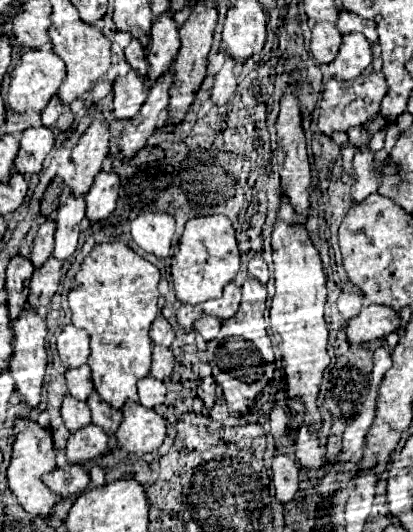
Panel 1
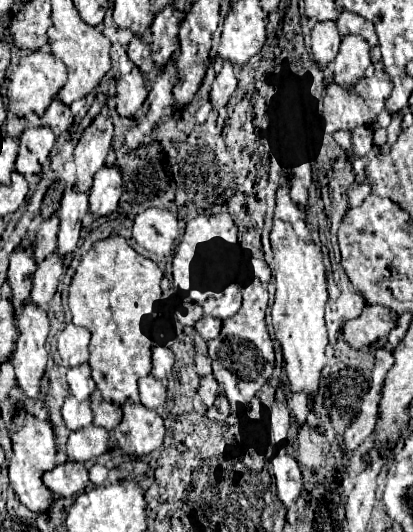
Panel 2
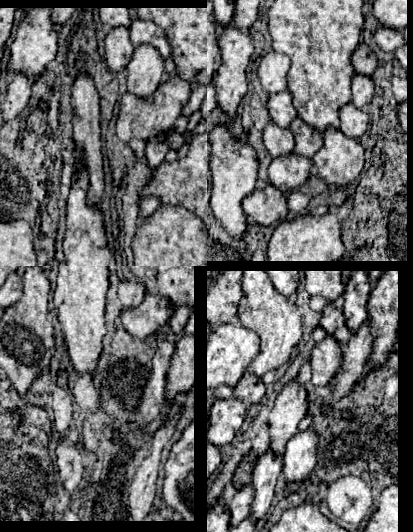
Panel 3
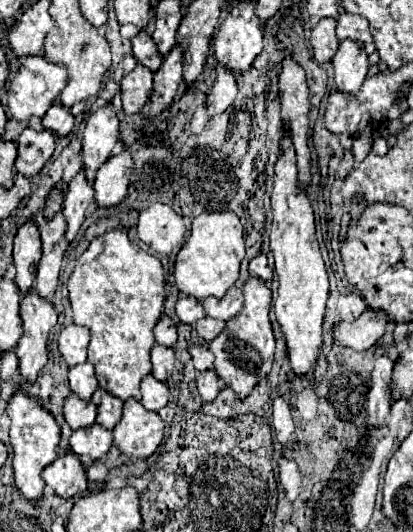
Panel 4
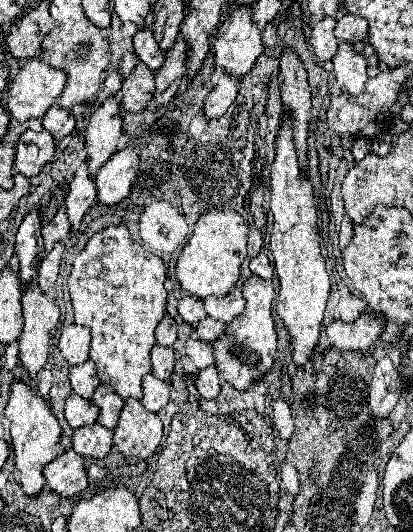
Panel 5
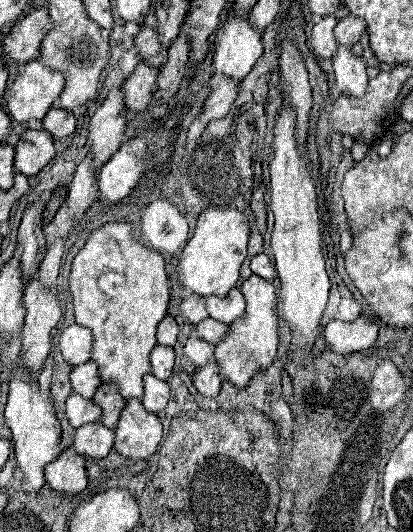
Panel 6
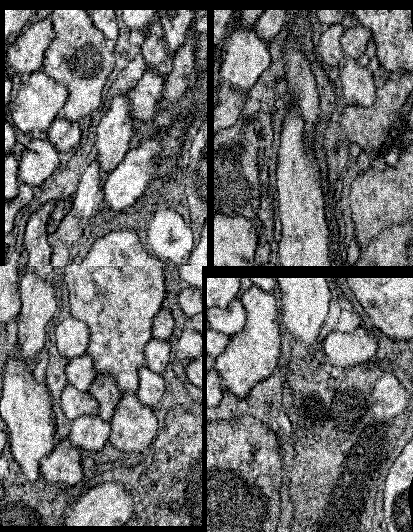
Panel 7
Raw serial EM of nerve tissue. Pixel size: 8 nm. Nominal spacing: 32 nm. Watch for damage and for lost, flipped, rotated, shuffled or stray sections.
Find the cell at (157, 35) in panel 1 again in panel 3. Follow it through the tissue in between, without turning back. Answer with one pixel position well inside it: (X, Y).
(357, 294)

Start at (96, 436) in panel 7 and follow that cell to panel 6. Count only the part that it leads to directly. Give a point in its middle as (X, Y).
(93, 441)

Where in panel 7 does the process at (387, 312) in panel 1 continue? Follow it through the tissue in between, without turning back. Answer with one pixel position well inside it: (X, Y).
(340, 350)

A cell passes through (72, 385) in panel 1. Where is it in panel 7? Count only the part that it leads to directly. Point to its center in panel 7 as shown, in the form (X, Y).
(82, 373)

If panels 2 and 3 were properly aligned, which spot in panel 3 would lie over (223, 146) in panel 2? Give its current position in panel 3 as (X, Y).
(16, 153)

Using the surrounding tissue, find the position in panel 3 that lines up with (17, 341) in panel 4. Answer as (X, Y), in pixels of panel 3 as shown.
(217, 69)

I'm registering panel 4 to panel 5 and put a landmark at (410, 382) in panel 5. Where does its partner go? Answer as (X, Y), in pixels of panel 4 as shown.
(410, 382)

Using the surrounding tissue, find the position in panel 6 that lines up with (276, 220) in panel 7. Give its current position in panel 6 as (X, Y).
(269, 211)

